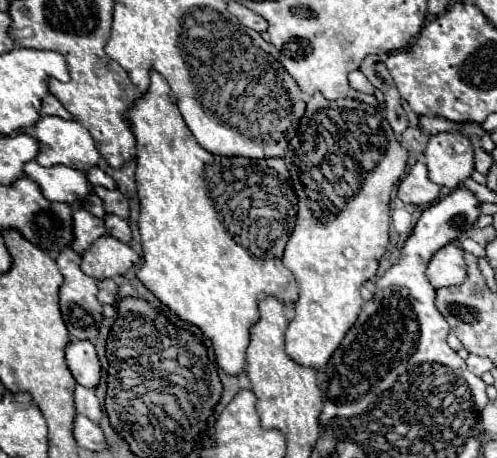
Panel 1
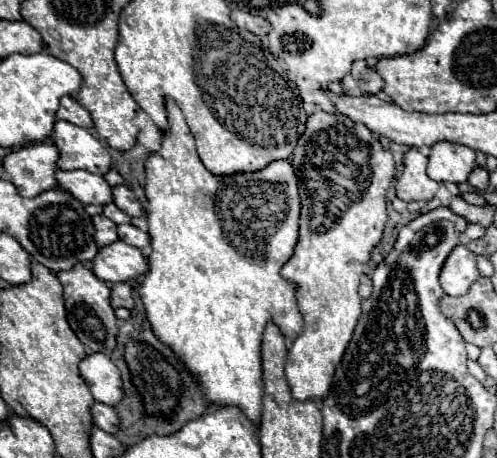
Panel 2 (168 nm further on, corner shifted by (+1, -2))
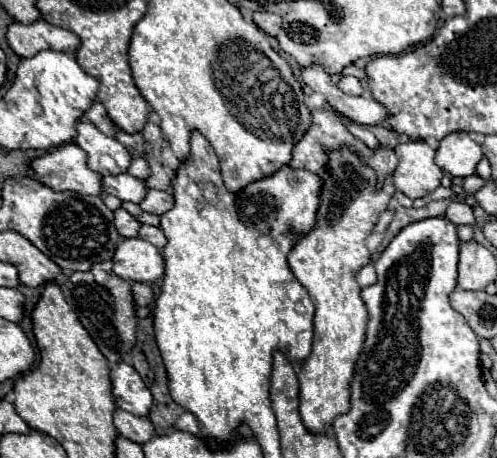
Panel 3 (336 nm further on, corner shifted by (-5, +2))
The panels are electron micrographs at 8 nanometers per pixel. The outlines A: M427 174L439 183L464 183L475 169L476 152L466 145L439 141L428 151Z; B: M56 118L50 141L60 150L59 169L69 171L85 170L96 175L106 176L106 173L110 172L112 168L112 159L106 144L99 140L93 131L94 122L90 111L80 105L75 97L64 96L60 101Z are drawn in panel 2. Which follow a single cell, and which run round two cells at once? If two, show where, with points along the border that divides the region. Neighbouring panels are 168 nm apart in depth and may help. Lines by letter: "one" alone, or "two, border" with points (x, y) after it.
A: one
B: two, border (57, 120), (67, 120), (92, 131)

